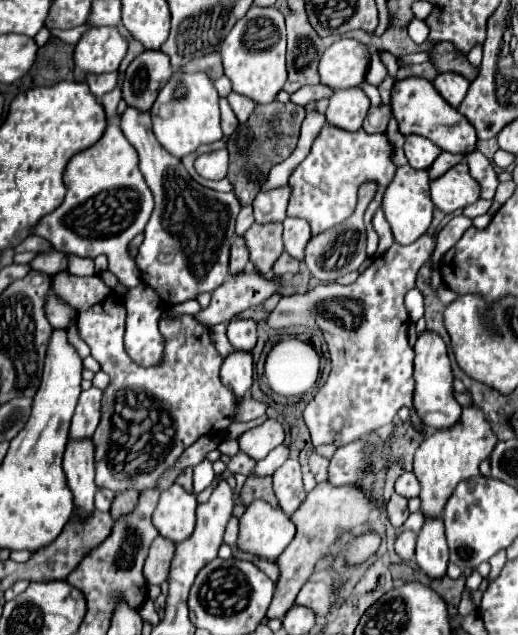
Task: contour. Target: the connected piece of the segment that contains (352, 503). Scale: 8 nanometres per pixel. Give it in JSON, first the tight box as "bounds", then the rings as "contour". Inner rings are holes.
{"bounds":[267,452,379,618],"contour":[[[315,452],[309,456],[309,468],[315,474],[315,480],[321,482],[321,484],[317,484],[313,488],[313,492],[307,494],[301,508],[291,516],[293,524],[297,526],[297,534],[291,540],[291,544],[283,550],[283,554],[277,558],[281,578],[279,578],[277,588],[275,588],[275,596],[273,596],[273,602],[269,606],[269,612],[267,612],[269,618],[283,618],[287,614],[287,610],[295,604],[295,598],[297,598],[301,586],[315,572],[315,564],[323,558],[333,556],[333,548],[339,546],[341,534],[350,534],[355,526],[364,525],[369,512],[373,508],[377,508],[377,502],[379,502],[375,492],[369,490],[369,488],[361,490],[355,484],[337,487],[325,482],[329,460],[323,458],[323,456],[317,456]],[[335,521],[340,521],[338,530]],[[331,540],[333,540],[333,548],[331,548]]]}

